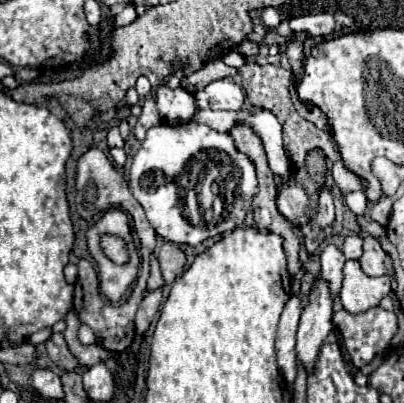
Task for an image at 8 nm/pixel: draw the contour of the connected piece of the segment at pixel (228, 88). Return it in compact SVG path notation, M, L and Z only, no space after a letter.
M231 78L215 80L203 90L193 94L197 108L211 108L211 110L239 110L243 106L245 94L241 86L237 86Z

